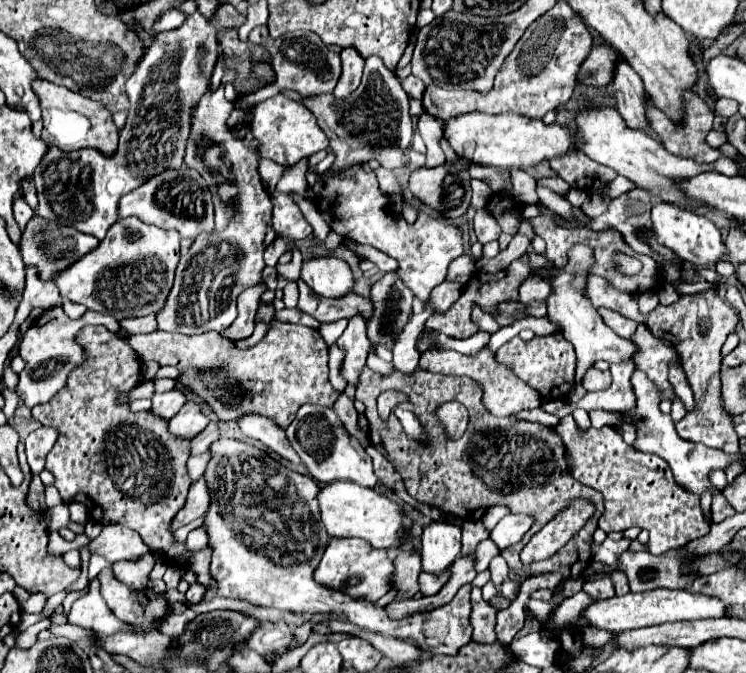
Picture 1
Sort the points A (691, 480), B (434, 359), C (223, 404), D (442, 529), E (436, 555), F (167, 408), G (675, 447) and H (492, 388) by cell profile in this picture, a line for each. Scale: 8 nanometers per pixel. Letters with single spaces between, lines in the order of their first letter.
A G
B H
C
D E
F

